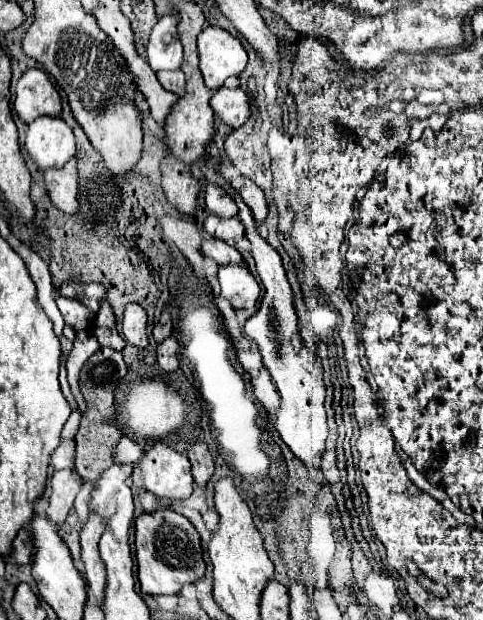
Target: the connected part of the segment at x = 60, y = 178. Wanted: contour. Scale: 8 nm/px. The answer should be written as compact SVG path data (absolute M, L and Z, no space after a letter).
M69 160L63 168L45 170L45 184L51 202L67 212L75 214L79 210L79 188L77 188L77 160Z

